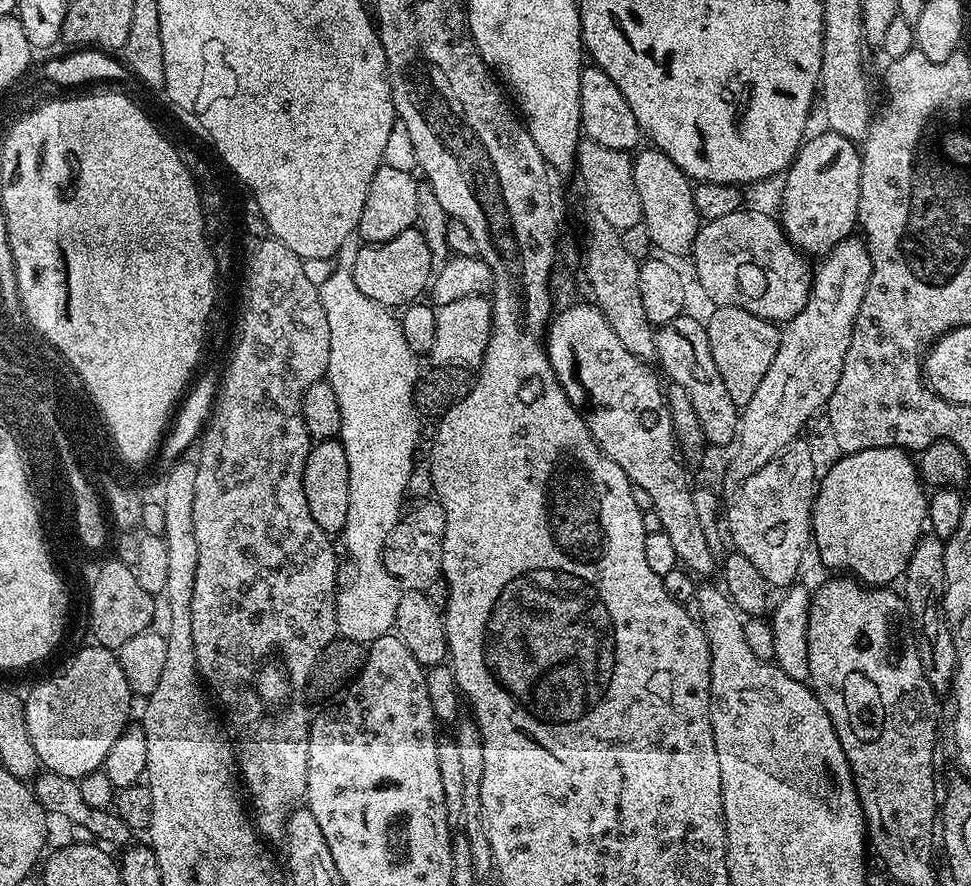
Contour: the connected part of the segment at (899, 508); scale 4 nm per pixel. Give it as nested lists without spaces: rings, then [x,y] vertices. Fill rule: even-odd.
[[[875,448],[874,450],[862,450],[861,452],[850,452],[841,455],[840,461],[829,470],[823,473],[816,489],[816,500],[812,504],[812,535],[814,537],[814,548],[820,551],[820,560],[828,568],[833,568],[833,573],[847,574],[853,580],[859,580],[864,586],[892,586],[903,577],[906,570],[906,562],[910,562],[910,554],[914,554],[914,546],[921,536],[926,532],[926,521],[928,519],[928,496],[920,483],[922,477],[907,451],[903,448]]]

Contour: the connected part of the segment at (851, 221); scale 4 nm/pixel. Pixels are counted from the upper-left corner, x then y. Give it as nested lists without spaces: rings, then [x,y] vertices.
[[[831,130],[821,136],[805,139],[800,152],[793,158],[792,165],[783,173],[784,193],[780,196],[780,227],[795,248],[812,258],[823,258],[838,242],[853,235],[858,224],[858,190],[860,189],[861,149],[850,139]]]

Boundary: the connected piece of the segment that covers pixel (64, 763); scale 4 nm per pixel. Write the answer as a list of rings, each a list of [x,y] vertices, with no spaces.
[[[91,647],[82,649],[65,666],[61,676],[52,676],[34,685],[32,693],[23,697],[26,727],[30,729],[30,742],[34,742],[34,750],[38,750],[41,765],[47,771],[62,774],[77,782],[86,774],[103,769],[106,754],[110,754],[110,748],[114,742],[118,742],[118,736],[130,723],[128,715],[134,703],[126,674],[122,674],[119,655],[110,648]]]

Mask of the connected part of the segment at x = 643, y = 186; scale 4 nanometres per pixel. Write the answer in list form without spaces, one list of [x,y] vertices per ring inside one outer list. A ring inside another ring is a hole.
[[[655,146],[647,147],[641,147],[635,153],[632,162],[634,187],[638,190],[638,199],[642,202],[644,215],[642,232],[648,235],[649,242],[660,251],[657,253],[668,258],[687,257],[691,253],[702,223],[694,206],[693,181],[662,149]]]

